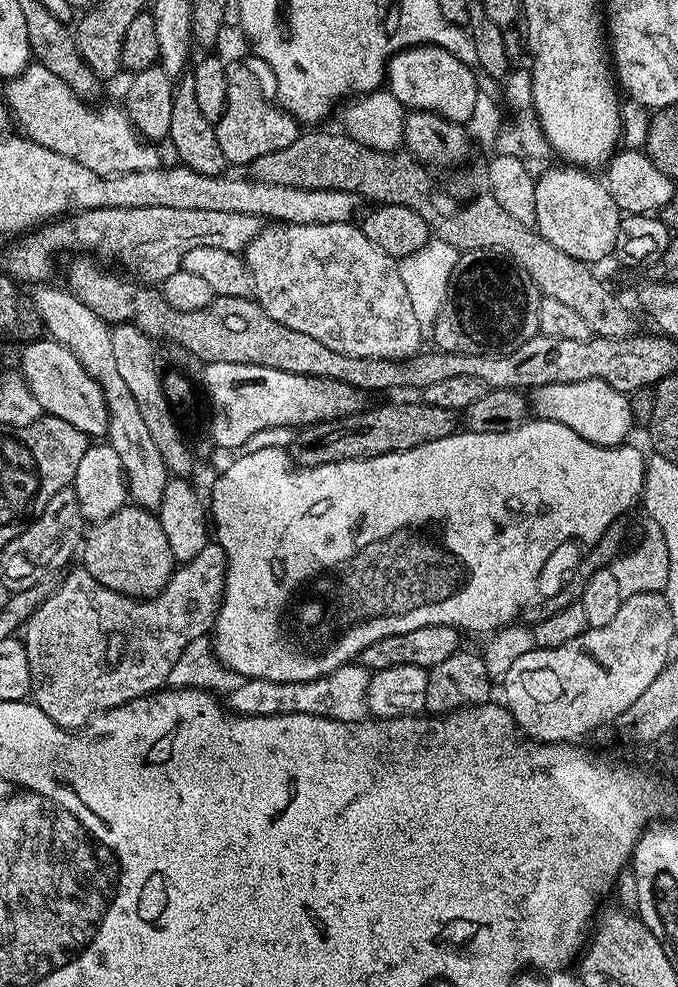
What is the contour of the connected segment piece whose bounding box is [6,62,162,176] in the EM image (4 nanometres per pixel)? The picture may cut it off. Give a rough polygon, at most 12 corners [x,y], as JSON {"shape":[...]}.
{"shape":[[44,64],[7,81],[23,135],[94,174],[161,167],[123,107]]}

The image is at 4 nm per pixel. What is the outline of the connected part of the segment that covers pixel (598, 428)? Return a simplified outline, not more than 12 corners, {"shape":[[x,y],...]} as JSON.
{"shape":[[598,378],[531,389],[539,419],[586,442],[625,443],[629,397]]}

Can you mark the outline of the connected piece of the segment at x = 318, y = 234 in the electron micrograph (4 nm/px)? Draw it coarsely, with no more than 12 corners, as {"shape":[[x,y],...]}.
{"shape":[[261,227],[242,257],[282,326],[408,360],[422,329],[363,227]]}

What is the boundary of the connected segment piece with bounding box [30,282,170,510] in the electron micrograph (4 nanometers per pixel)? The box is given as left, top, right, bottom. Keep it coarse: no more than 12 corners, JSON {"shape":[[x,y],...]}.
{"shape":[[63,287],[30,293],[43,331],[104,391],[106,440],[131,503],[159,509],[170,473],[118,374],[111,327]]}

